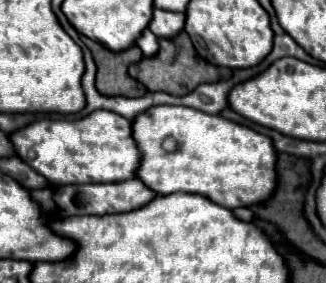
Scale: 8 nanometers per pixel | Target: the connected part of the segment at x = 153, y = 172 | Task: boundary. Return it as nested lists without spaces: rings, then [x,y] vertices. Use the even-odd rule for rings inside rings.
[[[151,106],[133,120],[133,138],[141,154],[141,162],[135,170],[135,176],[159,196],[173,192],[191,192],[205,196],[223,208],[233,210],[265,200],[265,196],[269,196],[275,188],[275,148],[271,140],[247,126],[235,124],[221,116],[205,114],[201,110],[185,106]],[[165,138],[175,140],[175,152],[163,150],[161,144]]]

